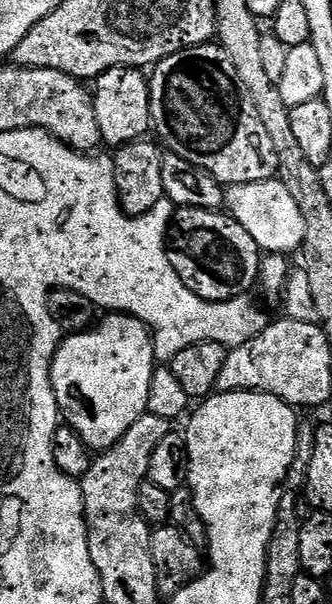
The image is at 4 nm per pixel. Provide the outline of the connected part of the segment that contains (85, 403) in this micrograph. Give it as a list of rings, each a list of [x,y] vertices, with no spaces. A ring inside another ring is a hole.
[[[120,314],[101,319],[105,320],[62,339],[50,366],[50,386],[60,415],[89,450],[110,448],[123,438],[125,431],[137,421],[137,396],[149,384],[148,377],[141,376],[145,352],[147,356],[146,341],[144,344],[140,340],[142,329]]]

